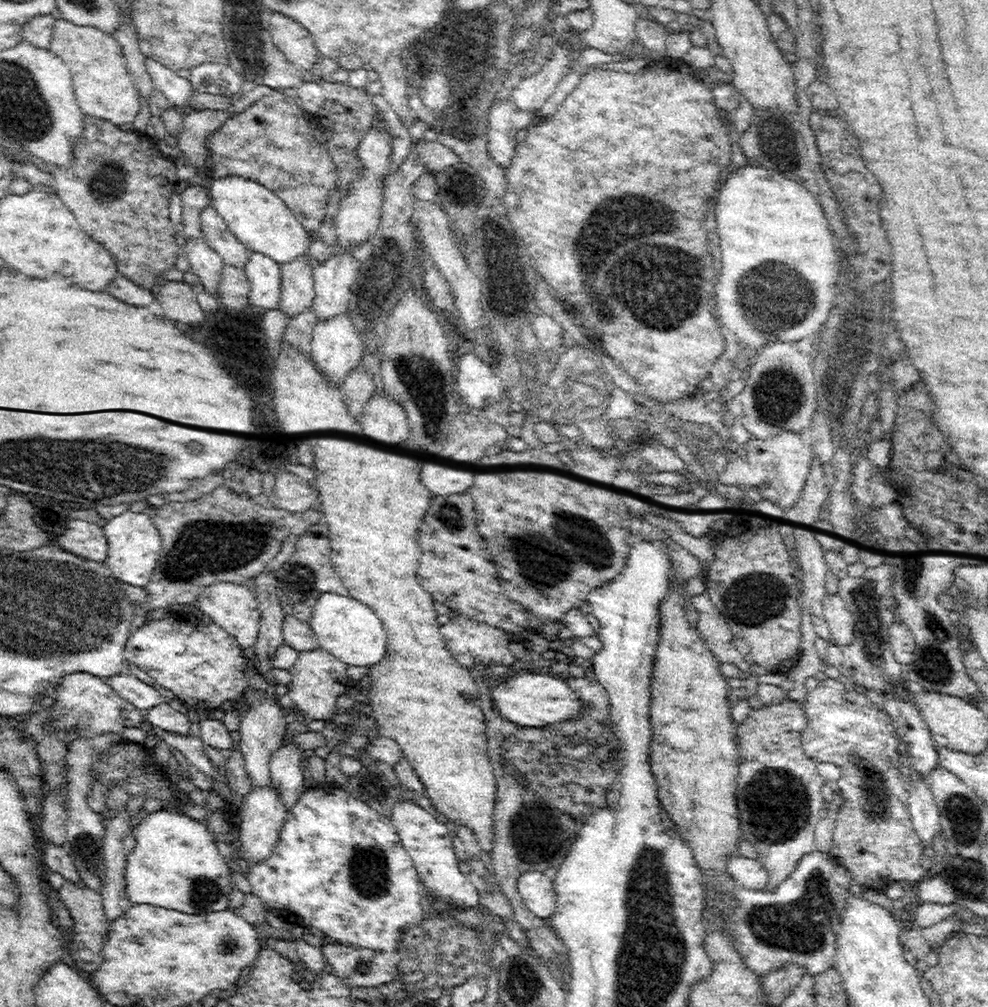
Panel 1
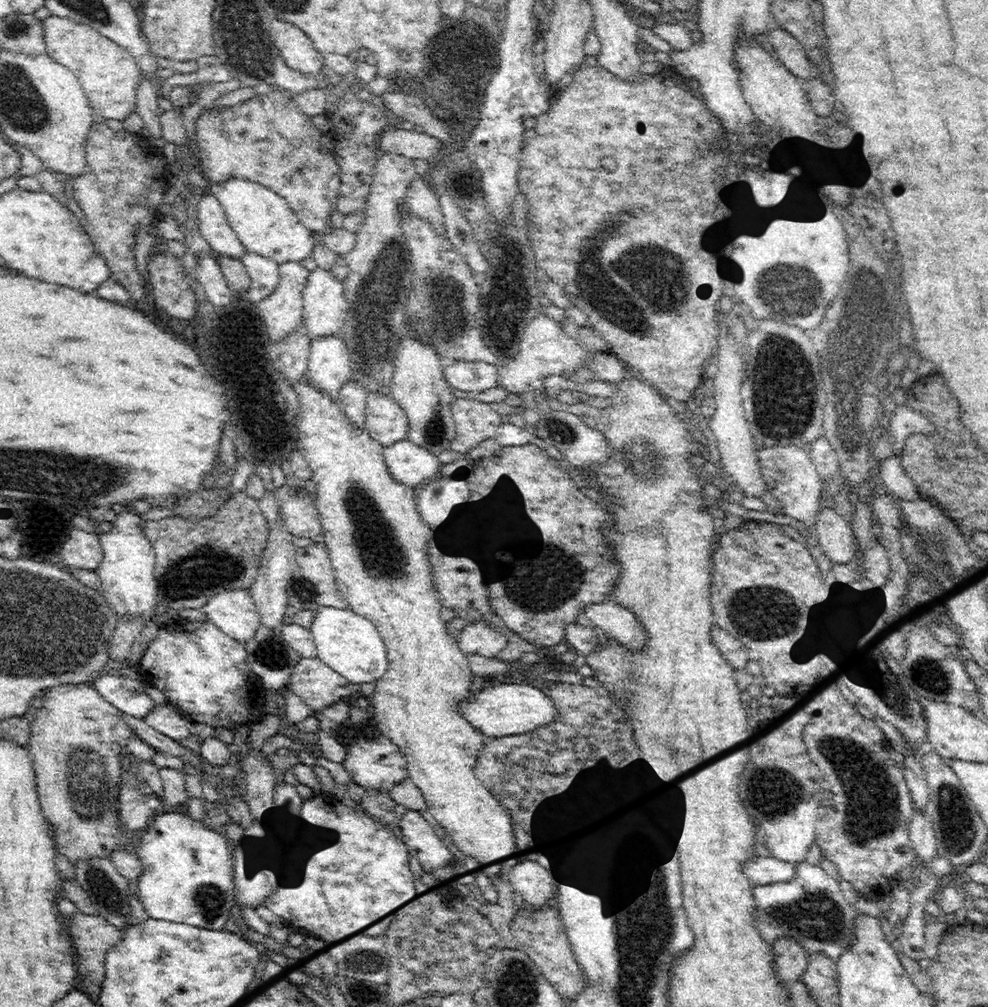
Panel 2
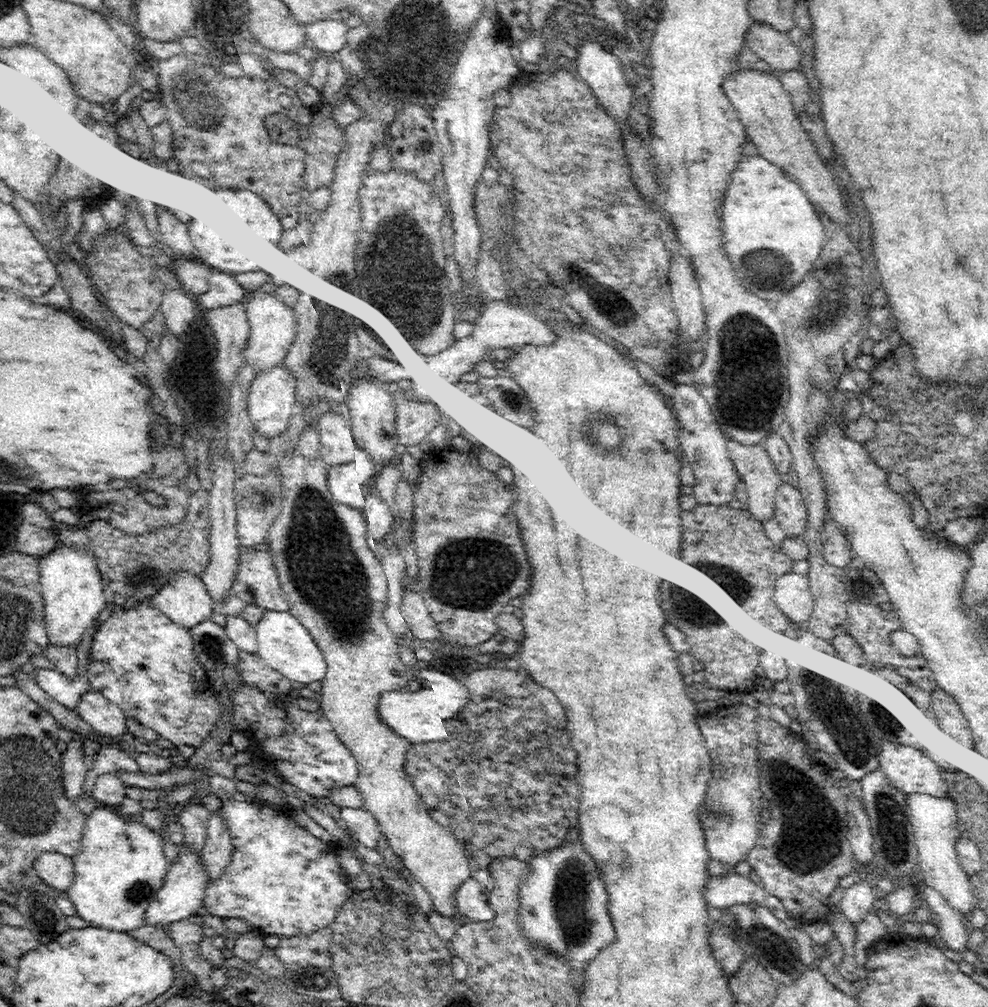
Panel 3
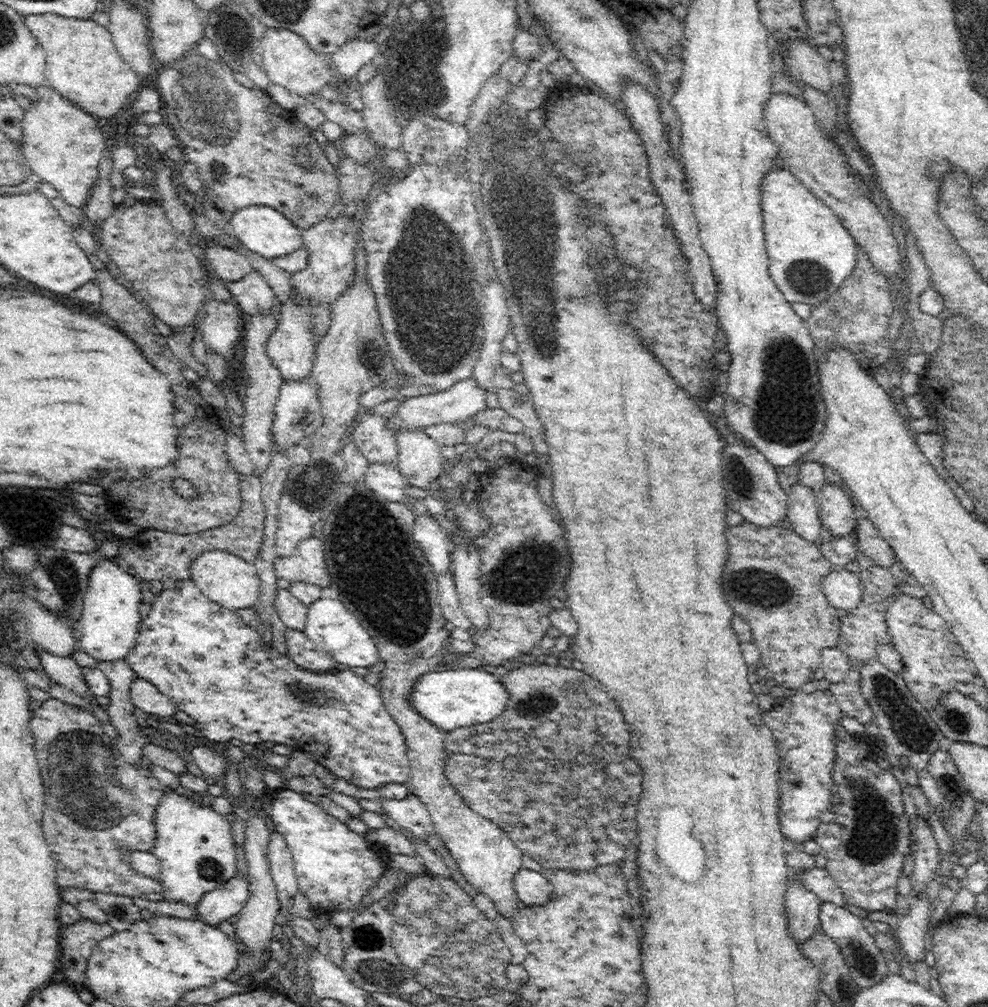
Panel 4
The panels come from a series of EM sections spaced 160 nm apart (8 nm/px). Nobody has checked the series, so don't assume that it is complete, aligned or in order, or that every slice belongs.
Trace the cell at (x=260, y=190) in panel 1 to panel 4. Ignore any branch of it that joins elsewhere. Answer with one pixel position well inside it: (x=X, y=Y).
(x=265, y=231)

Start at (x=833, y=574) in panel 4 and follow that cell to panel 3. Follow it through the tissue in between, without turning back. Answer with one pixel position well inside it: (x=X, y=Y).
(x=793, y=593)

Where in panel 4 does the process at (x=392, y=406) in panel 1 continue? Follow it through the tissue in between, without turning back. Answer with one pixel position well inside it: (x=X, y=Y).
(x=377, y=444)

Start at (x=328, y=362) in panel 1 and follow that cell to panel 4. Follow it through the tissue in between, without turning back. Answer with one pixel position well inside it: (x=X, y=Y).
(x=296, y=412)

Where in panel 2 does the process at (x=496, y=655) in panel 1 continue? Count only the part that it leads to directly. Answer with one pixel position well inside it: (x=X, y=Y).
(x=478, y=638)

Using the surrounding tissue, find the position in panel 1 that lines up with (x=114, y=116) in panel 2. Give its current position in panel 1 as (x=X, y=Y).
(x=113, y=120)

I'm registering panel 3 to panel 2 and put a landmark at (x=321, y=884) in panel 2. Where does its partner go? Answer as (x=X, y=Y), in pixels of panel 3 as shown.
(x=258, y=883)

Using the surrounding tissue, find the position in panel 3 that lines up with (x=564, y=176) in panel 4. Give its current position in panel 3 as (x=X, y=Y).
(x=532, y=163)

